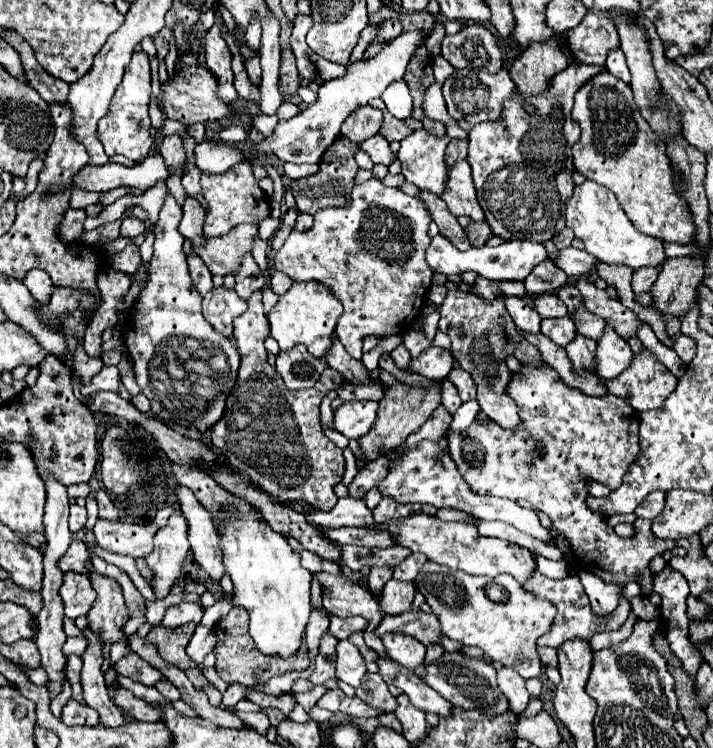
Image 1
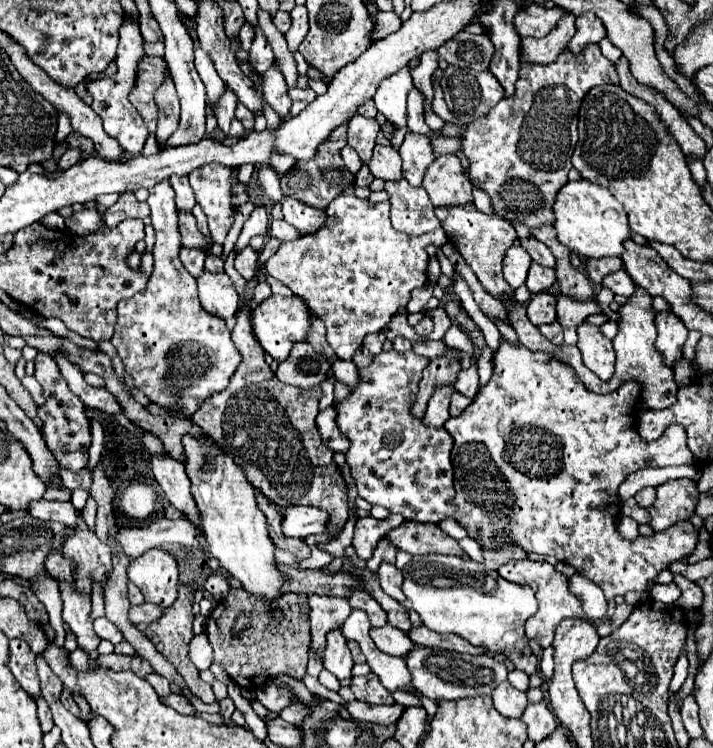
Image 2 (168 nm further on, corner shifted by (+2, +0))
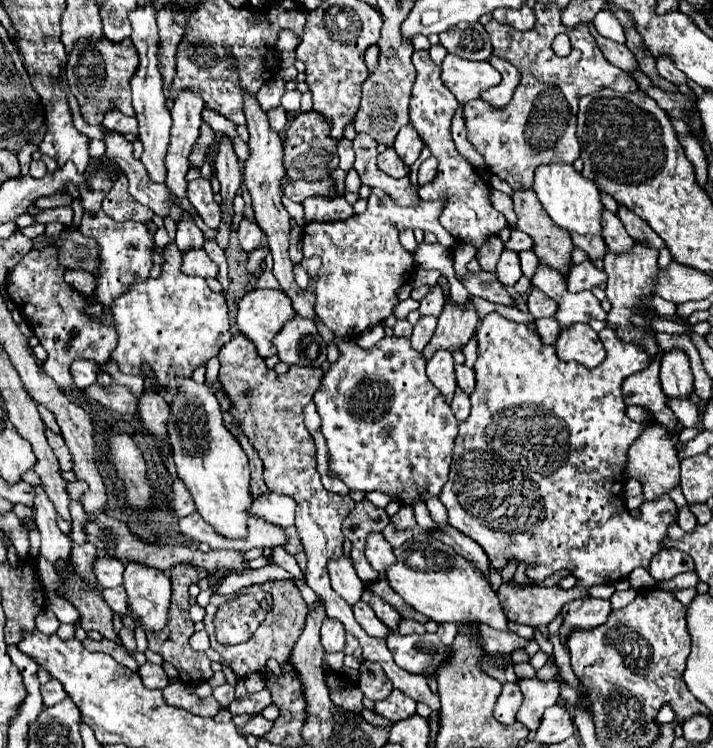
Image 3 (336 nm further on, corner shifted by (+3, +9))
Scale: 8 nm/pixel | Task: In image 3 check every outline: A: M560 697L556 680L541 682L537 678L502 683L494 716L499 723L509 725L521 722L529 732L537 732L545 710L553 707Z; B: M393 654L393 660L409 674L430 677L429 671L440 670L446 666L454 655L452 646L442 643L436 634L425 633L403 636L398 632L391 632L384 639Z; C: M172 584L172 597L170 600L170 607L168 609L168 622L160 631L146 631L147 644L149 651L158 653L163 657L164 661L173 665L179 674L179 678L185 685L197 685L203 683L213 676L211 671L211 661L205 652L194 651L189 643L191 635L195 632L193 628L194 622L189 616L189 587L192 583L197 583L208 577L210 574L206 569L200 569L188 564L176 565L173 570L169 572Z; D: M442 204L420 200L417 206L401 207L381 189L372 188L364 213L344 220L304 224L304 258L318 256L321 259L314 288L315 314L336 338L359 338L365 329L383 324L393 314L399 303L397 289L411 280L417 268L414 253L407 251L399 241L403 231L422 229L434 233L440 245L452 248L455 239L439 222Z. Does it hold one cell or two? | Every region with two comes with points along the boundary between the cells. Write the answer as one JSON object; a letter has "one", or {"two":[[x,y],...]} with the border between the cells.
{"A":{"two":[[517,682],[517,688],[523,698],[515,715],[516,721]]},"B":"one","C":"one","D":"one"}

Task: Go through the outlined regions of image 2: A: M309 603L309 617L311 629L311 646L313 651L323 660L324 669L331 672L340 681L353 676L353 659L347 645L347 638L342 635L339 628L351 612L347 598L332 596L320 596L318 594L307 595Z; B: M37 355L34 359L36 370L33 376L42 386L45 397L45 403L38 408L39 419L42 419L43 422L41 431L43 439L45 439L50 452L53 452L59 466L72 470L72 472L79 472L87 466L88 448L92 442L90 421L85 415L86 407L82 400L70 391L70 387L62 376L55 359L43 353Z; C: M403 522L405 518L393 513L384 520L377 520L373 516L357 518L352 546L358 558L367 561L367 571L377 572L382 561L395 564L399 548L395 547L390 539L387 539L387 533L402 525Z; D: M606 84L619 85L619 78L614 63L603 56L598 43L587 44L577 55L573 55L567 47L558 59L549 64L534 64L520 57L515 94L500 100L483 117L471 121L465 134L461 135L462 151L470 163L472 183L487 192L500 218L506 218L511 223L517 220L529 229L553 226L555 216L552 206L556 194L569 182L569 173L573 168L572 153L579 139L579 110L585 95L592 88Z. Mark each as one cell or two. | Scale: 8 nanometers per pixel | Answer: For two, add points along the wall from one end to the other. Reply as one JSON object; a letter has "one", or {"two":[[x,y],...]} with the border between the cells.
{"A":{"two":[[338,629],[333,628],[325,636],[322,657]]},"B":"one","C":{"two":[[386,537],[383,537],[375,545],[368,561]]},"D":"one"}

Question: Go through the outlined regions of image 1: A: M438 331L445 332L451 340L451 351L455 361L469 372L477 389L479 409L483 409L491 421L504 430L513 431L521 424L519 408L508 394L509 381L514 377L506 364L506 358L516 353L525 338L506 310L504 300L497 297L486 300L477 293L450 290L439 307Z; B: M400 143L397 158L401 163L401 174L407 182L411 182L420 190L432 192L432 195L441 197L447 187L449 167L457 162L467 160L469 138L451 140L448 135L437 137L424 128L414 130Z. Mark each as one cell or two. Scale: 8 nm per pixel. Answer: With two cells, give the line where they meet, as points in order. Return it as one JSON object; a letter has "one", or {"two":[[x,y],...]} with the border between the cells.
{"A":"one","B":{"two":[[450,139],[444,151],[444,160],[449,166]]}}

